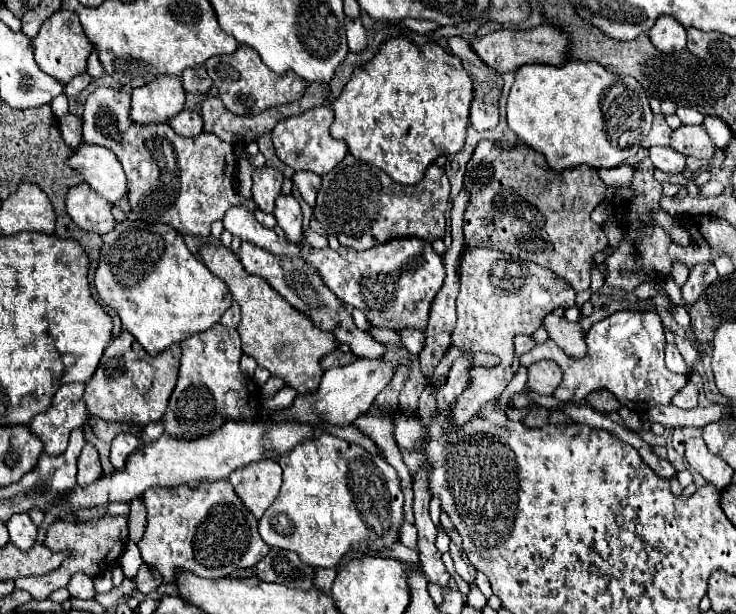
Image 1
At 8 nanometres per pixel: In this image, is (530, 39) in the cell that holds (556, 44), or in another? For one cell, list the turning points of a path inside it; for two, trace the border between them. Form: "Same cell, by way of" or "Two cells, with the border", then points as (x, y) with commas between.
Same cell, by way of (555, 42)

